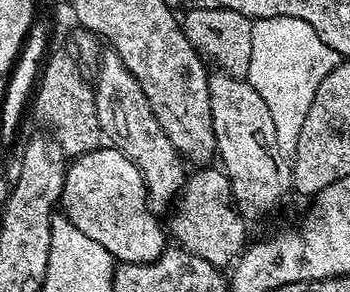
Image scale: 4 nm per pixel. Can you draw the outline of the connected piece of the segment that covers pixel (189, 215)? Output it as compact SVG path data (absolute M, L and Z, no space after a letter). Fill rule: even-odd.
M206 165L195 171L198 172L195 175L193 172L187 178L177 196L176 206L169 216L171 219L168 231L173 242L182 250L196 257L204 257L204 261L208 261L213 267L226 269L237 260L247 246L248 223L234 205L234 194L230 191L230 179L225 171L214 165Z

